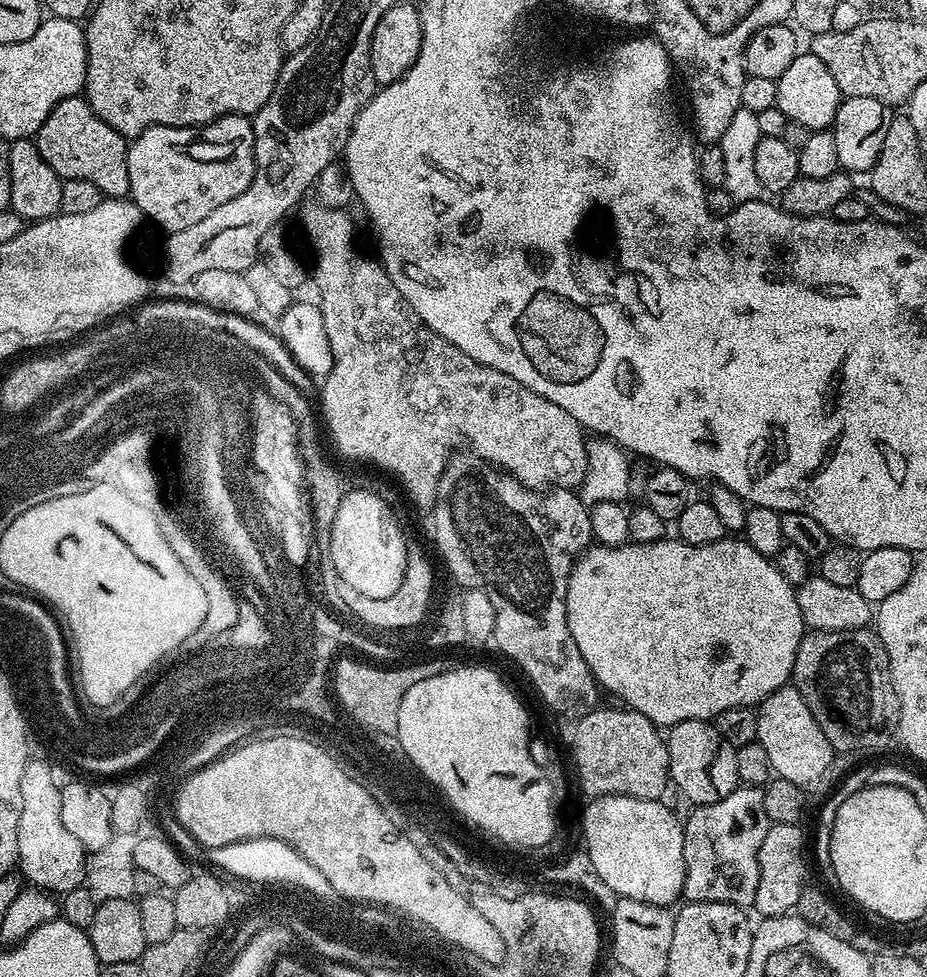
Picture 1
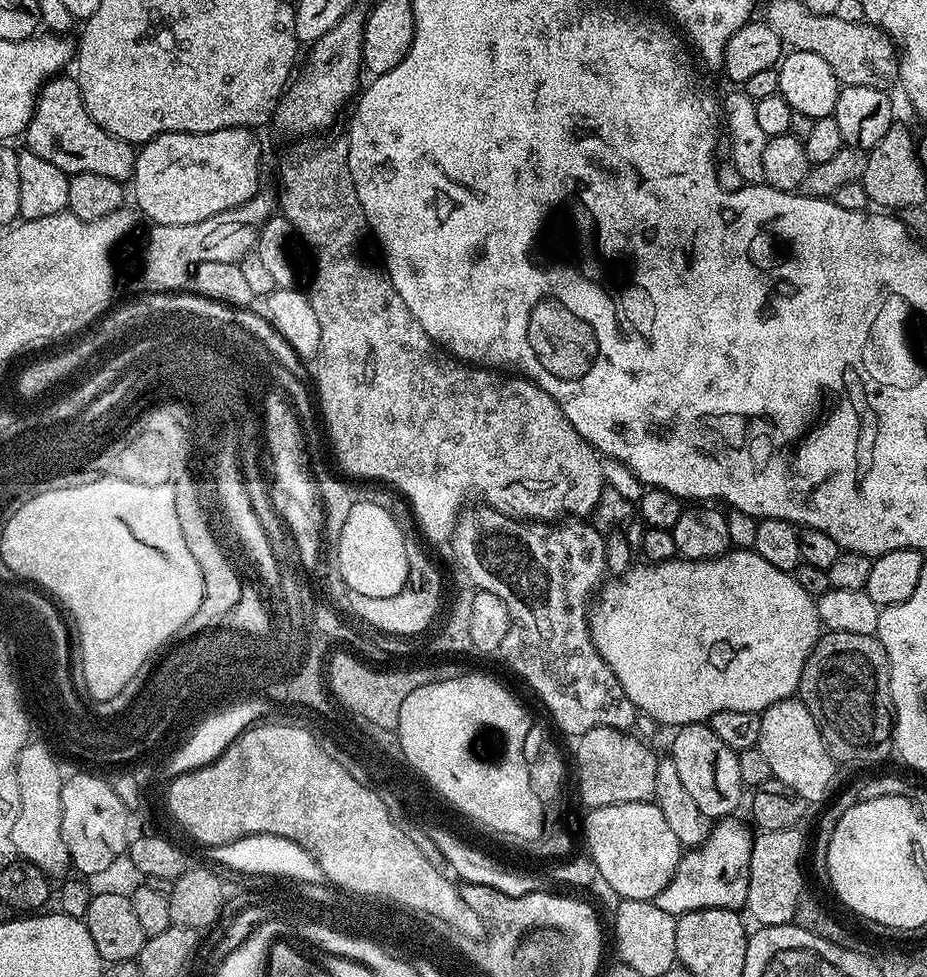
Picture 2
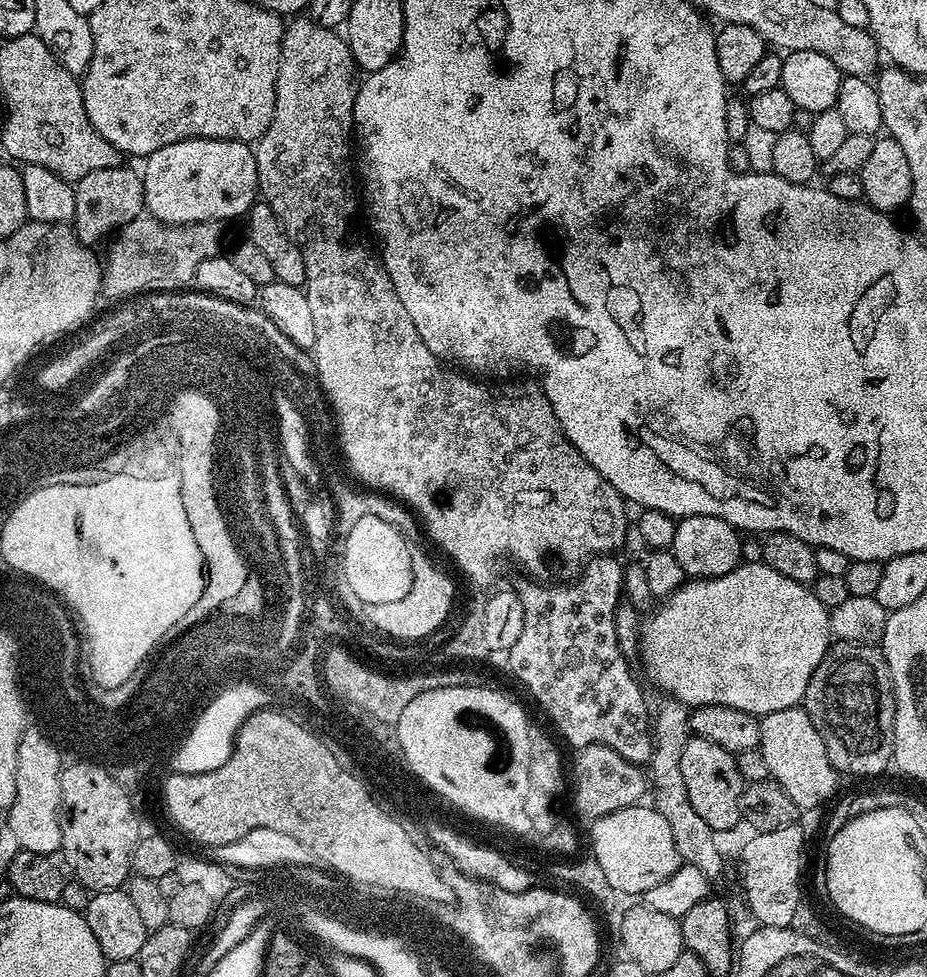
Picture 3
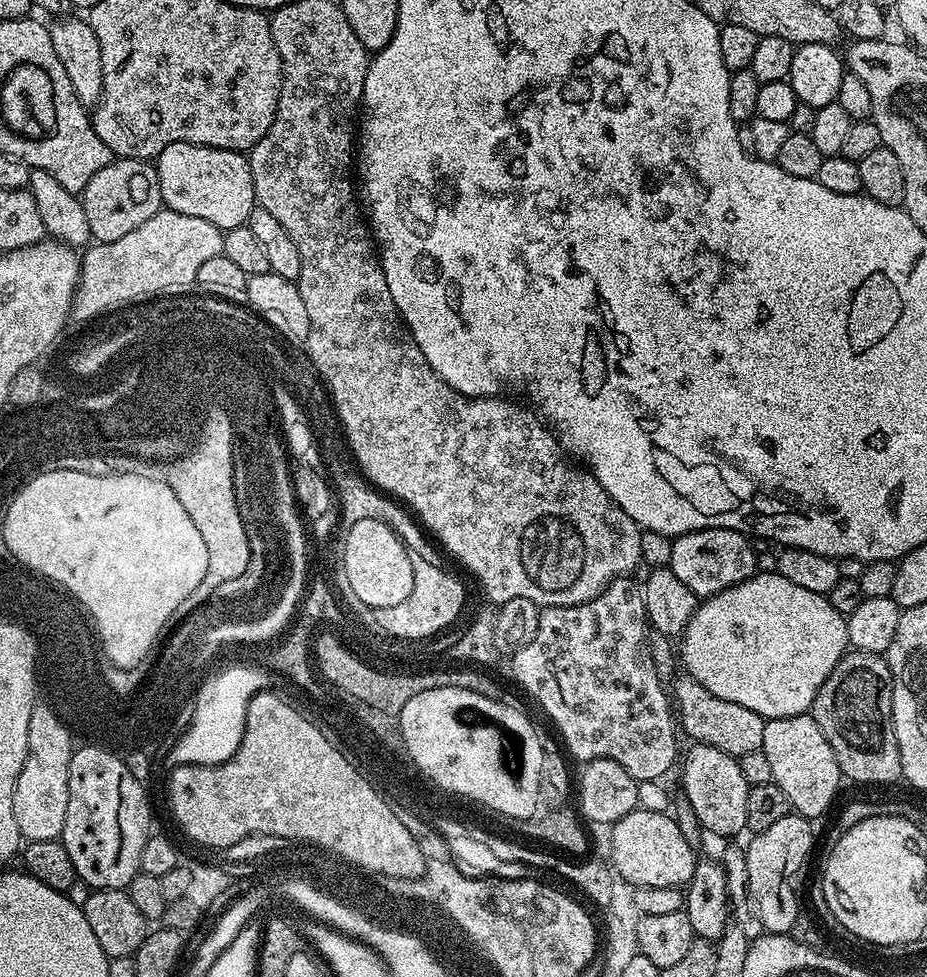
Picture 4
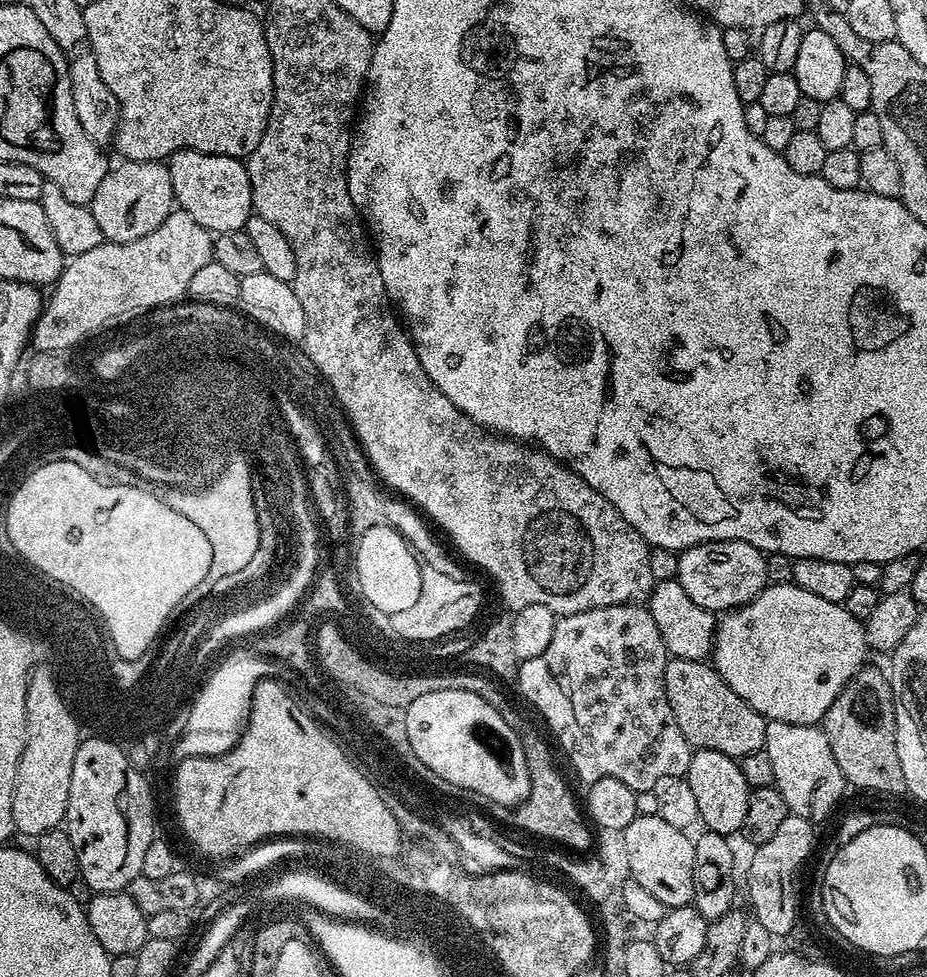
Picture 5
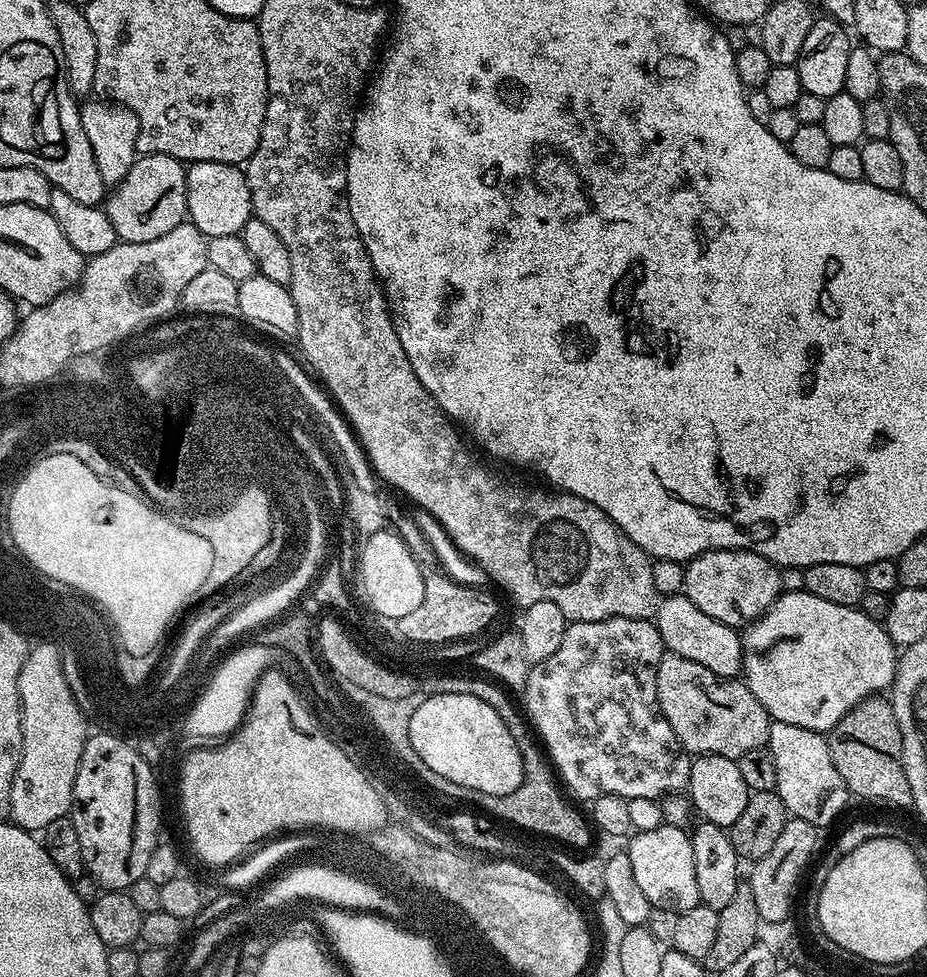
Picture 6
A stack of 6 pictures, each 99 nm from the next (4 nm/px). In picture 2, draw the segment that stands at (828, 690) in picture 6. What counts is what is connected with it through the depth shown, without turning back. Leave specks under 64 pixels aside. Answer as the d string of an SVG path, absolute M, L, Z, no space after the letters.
M746 548L729 550L716 560L664 560L661 564L651 562L643 565L645 568L633 566L619 578L612 578L599 589L588 614L588 629L596 647L596 653L614 670L614 678L626 690L630 702L634 702L637 713L649 716L660 724L683 726L686 724L703 724L714 714L722 710L750 710L761 713L774 702L795 697L797 695L802 670L819 642L822 635L820 615L816 609L816 601L796 580L790 572L777 570L766 562L757 552Z

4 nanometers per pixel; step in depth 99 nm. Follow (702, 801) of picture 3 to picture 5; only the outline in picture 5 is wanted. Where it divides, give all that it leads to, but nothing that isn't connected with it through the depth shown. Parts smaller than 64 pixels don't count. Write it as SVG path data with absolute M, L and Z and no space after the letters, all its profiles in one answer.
M697 748L690 758L686 777L698 804L699 823L704 824L703 827L707 831L731 837L732 832L739 833L743 829L750 789L746 778L742 778L739 763L733 757L718 750Z

